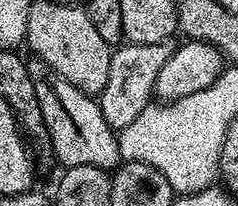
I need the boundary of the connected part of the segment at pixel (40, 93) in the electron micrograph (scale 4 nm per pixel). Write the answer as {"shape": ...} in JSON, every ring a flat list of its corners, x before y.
{"shape":[[33,58,28,61,28,66,31,82,35,82,35,98,39,98,36,111,49,131,49,144,61,163,60,167,99,166,106,170,116,169,122,163,117,132,107,126,100,103,83,90,71,86,63,74,55,74,47,62]]}

